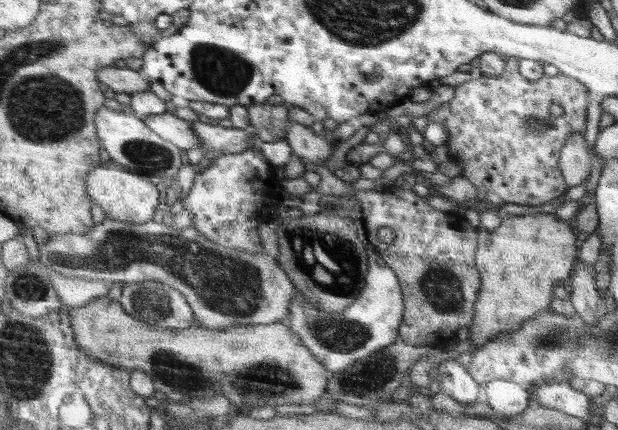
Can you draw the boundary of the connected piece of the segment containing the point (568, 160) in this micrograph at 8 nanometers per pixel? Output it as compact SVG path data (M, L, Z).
M572 134L564 142L559 153L558 167L568 187L574 187L588 179L591 169L591 155L582 134Z

